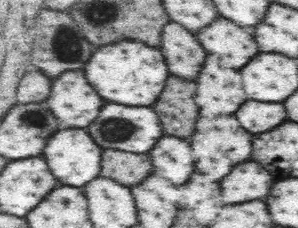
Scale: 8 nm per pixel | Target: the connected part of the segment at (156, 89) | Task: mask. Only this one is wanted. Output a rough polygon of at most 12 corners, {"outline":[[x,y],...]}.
{"outline":[[140,41],[92,53],[84,71],[100,97],[152,105],[170,75]]}

